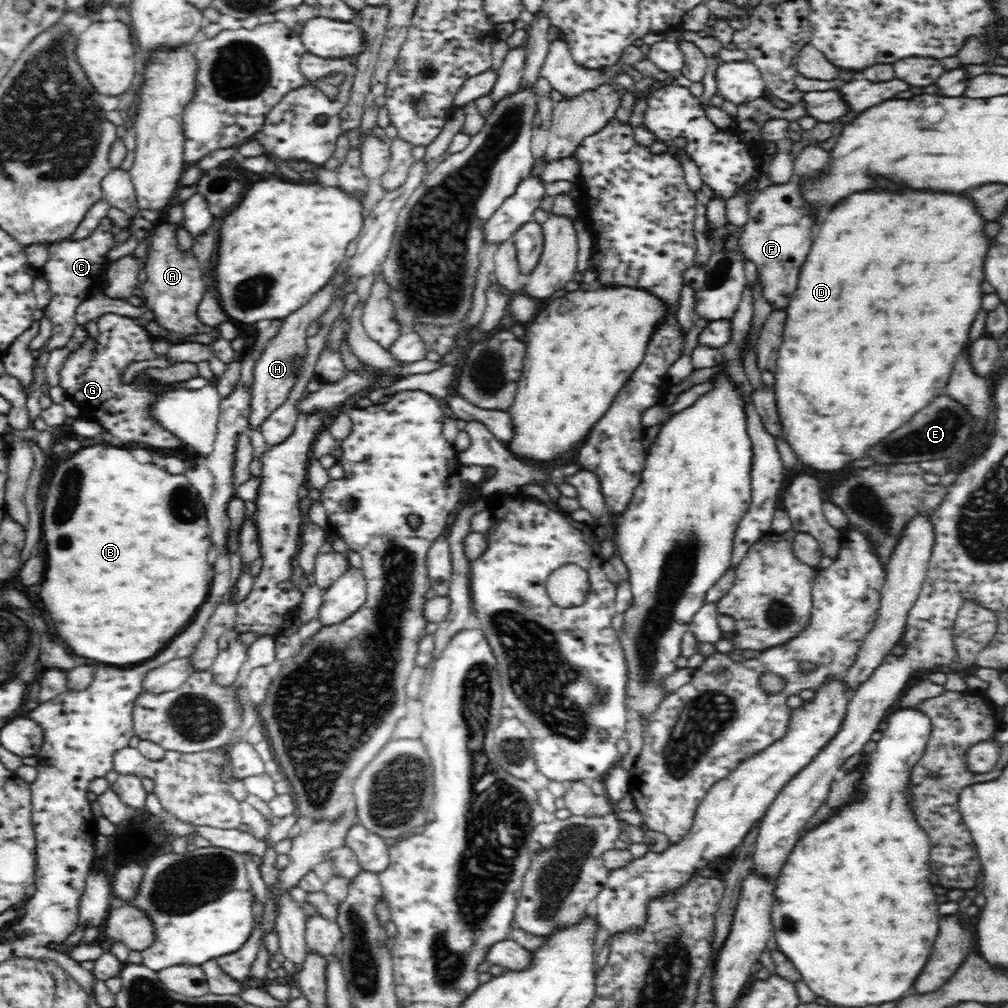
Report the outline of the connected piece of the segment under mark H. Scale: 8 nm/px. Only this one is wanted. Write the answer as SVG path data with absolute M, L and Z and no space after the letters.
M332 281L326 286L325 290L319 291L312 299L310 299L301 309L296 310L288 317L282 319L282 326L278 330L278 334L270 340L266 340L260 356L256 358L254 364L254 384L252 384L251 400L250 400L250 428L260 427L265 418L268 418L277 408L280 408L292 394L294 386L298 384L301 375L301 367L308 354L308 346L306 340L306 328L310 323L320 317L332 302L332 290L334 290Z

